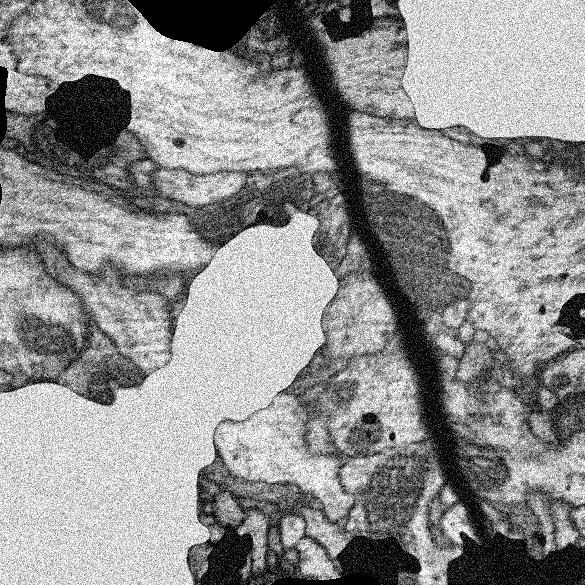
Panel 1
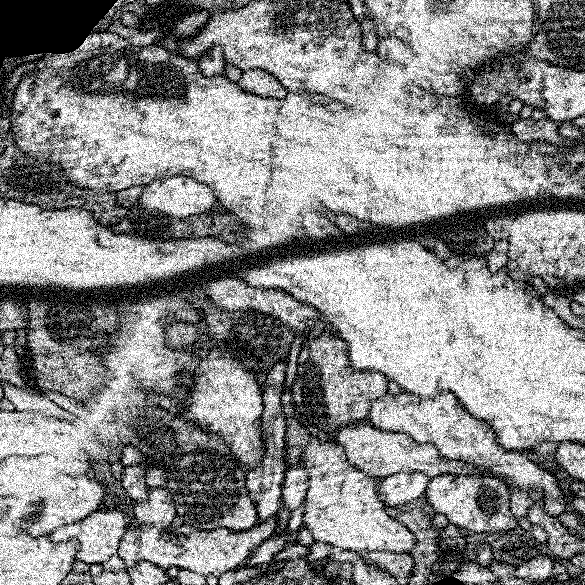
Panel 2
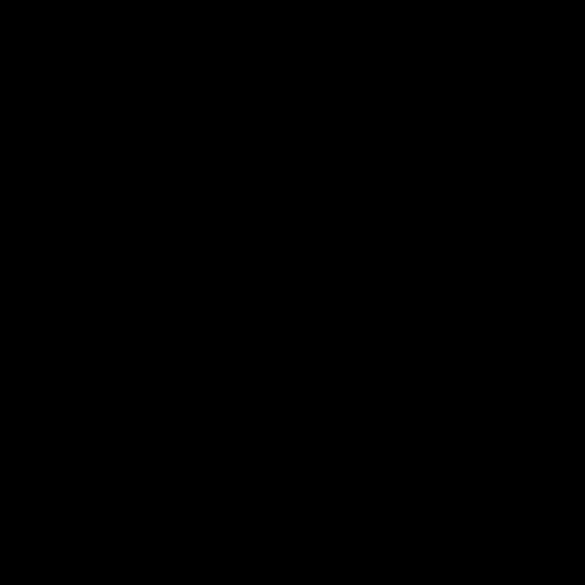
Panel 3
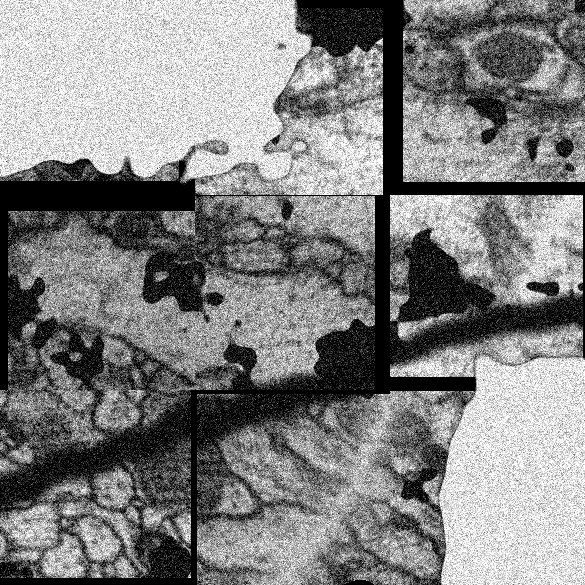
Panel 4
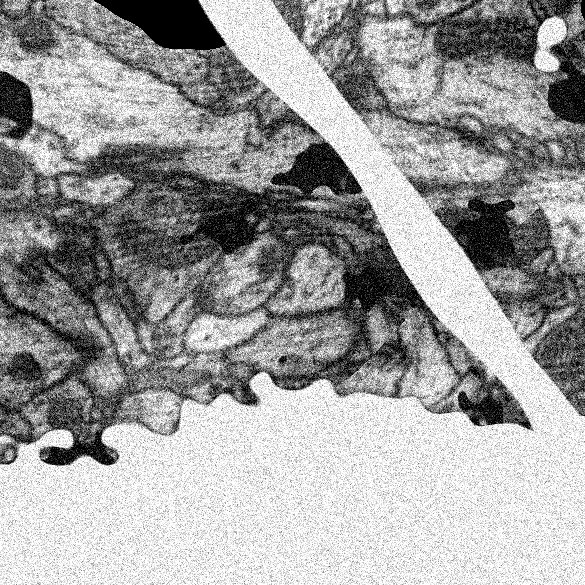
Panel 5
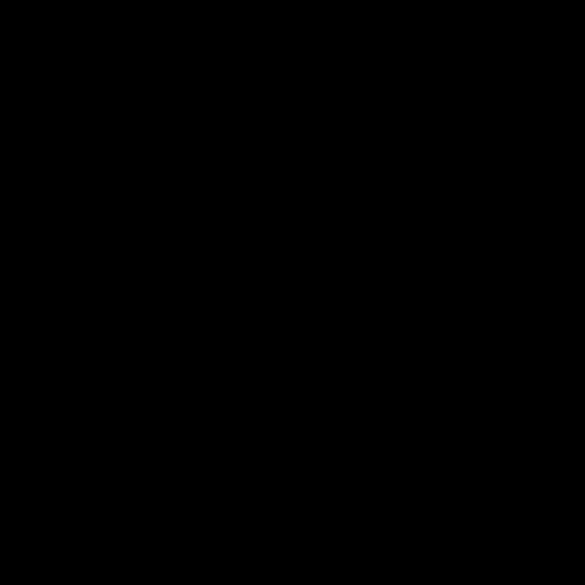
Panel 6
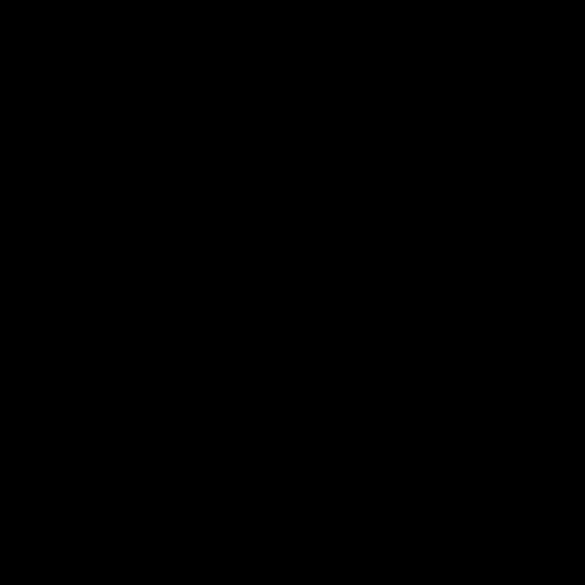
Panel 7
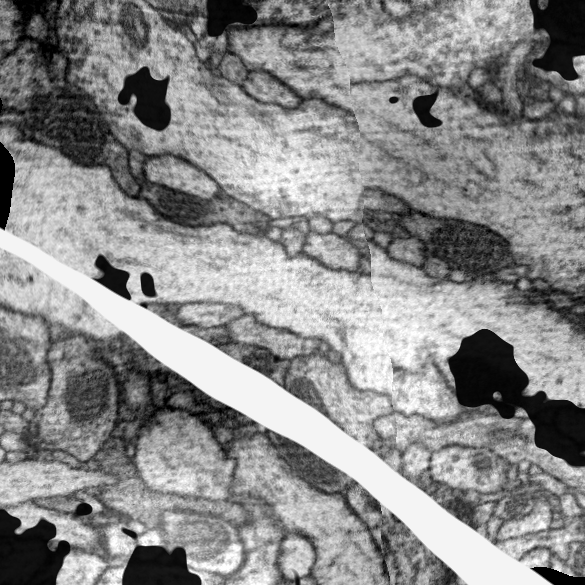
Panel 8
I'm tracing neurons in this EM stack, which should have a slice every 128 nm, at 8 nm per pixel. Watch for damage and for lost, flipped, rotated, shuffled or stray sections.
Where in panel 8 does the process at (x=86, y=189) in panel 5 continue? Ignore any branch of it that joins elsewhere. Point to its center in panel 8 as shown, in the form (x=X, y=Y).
(x=180, y=175)

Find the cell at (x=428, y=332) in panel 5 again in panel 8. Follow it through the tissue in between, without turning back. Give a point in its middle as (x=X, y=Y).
(x=424, y=393)

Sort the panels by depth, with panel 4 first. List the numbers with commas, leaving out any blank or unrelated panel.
4, 2, 8, 1, 5

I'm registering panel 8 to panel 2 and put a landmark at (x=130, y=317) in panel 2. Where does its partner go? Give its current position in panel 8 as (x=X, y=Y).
(x=130, y=378)

